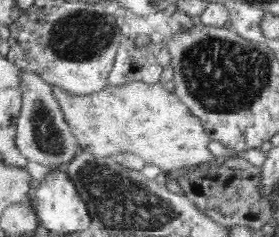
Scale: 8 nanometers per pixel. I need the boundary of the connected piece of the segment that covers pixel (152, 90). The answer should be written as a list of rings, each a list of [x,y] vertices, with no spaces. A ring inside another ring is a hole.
[[[135,81],[131,86],[107,85],[100,92],[86,96],[74,96],[58,87],[54,90],[79,149],[86,148],[94,155],[138,151],[138,155],[160,163],[164,173],[221,163],[218,155],[210,150],[212,138],[204,122],[192,114],[190,106],[175,90],[165,89],[160,81],[149,84]]]

